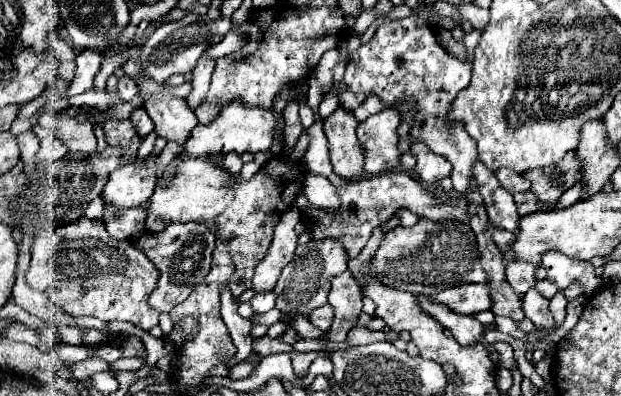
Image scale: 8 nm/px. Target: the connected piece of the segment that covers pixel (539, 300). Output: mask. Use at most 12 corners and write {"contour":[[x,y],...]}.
{"contour":[[535,288],[525,294],[523,312],[537,328],[553,330],[549,300]]}

